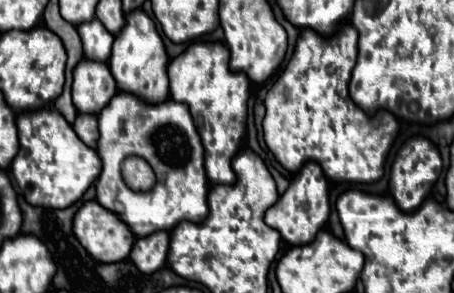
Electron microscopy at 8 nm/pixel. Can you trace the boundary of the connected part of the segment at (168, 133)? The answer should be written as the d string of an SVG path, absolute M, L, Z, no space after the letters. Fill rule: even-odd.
M117 92L109 106L101 110L99 114L99 142L97 142L97 154L103 162L103 170L97 178L95 190L97 190L97 202L105 206L107 210L113 210L131 230L135 236L149 236L157 230L173 230L179 222L189 220L189 222L203 222L207 218L207 174L203 168L203 146L201 138L197 134L197 128L193 124L193 118L189 114L189 106L181 102L173 102L171 98L161 102L161 104L147 104L141 98L127 94L127 92ZM127 156L141 156L145 158L155 176L157 184L151 192L133 192L125 186L121 178L121 162Z

